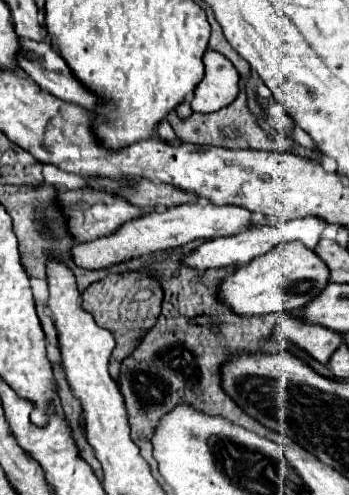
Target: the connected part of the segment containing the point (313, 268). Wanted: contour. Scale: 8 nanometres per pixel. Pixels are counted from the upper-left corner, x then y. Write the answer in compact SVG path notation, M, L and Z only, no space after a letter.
M280 243L278 247L268 251L268 255L262 255L260 259L254 259L248 265L238 267L234 275L226 277L224 283L220 285L220 299L240 315L290 313L290 311L306 307L320 291L326 289L328 283L330 283L330 269L312 249L304 247L302 243Z

